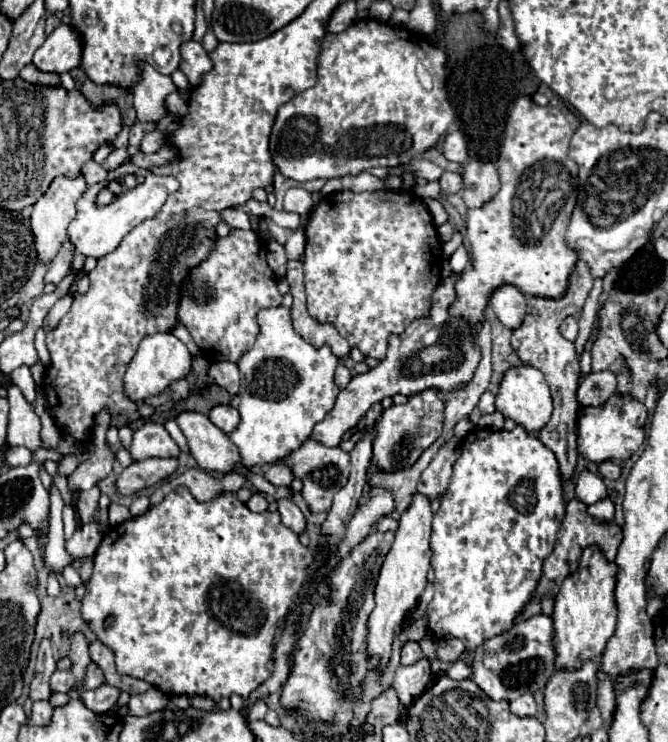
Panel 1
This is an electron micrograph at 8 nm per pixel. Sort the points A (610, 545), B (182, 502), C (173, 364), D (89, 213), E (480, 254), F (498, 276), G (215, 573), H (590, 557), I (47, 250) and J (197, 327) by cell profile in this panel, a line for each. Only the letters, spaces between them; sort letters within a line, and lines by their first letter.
A
B G
C
D
E F
H
I
J

